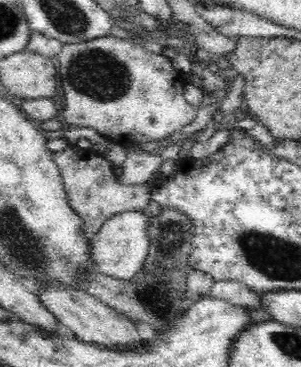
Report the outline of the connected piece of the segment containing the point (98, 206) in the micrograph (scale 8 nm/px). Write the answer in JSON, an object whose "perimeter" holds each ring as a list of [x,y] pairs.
{"perimeter":[[[68,142],[65,150],[53,153],[53,161],[60,168],[64,190],[68,194],[72,211],[84,220],[82,232],[90,236],[95,234],[114,214],[123,211],[142,211],[150,203],[151,186],[148,184],[126,186],[120,183],[115,173],[116,167],[92,149],[83,150],[76,144]]]}

